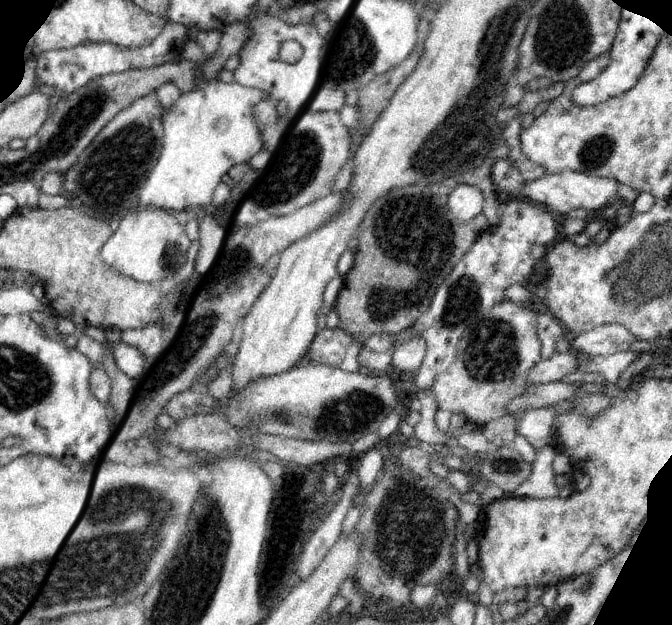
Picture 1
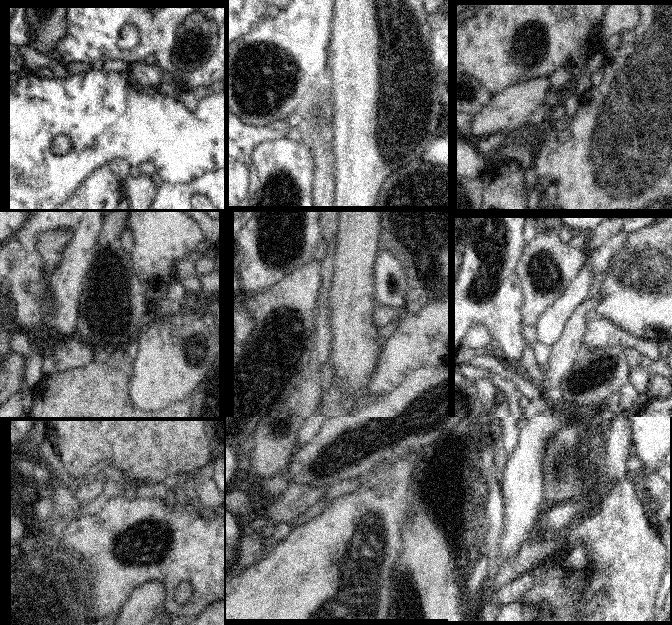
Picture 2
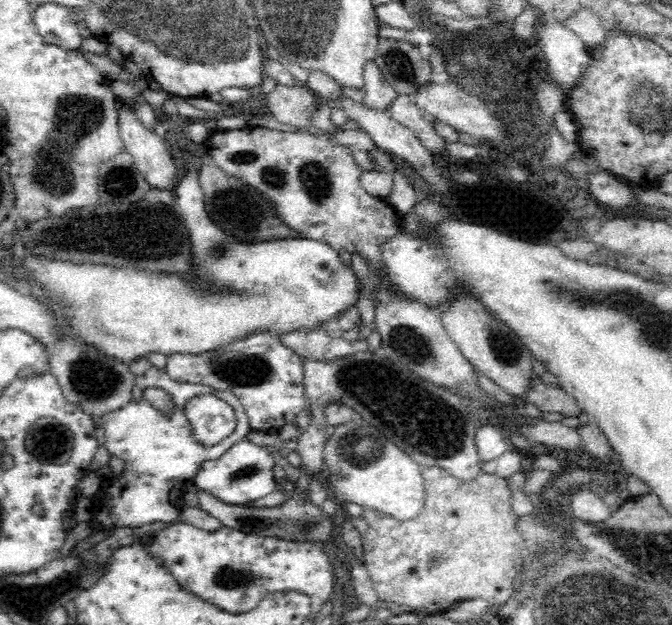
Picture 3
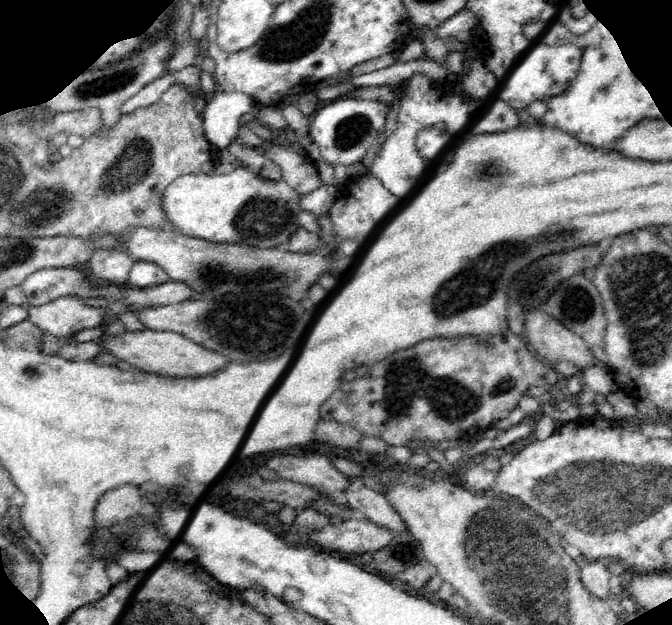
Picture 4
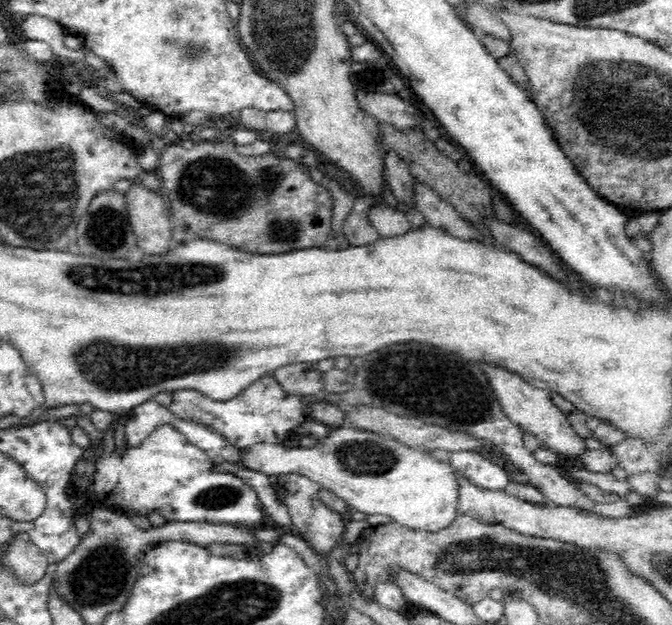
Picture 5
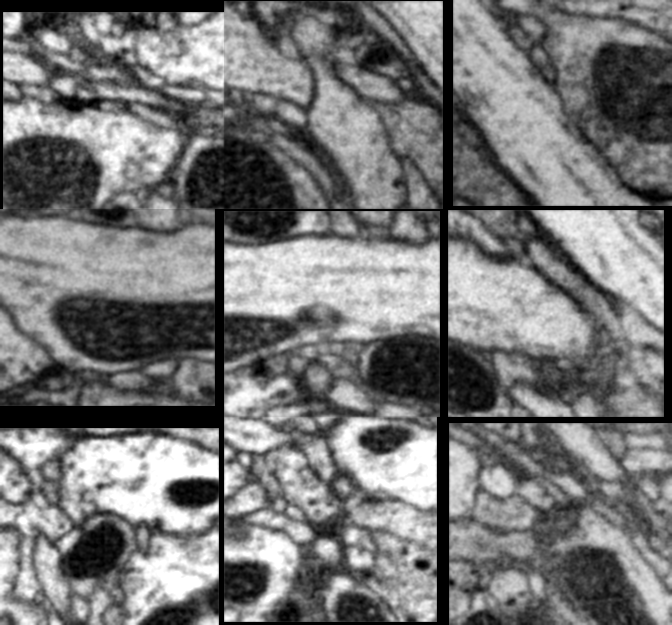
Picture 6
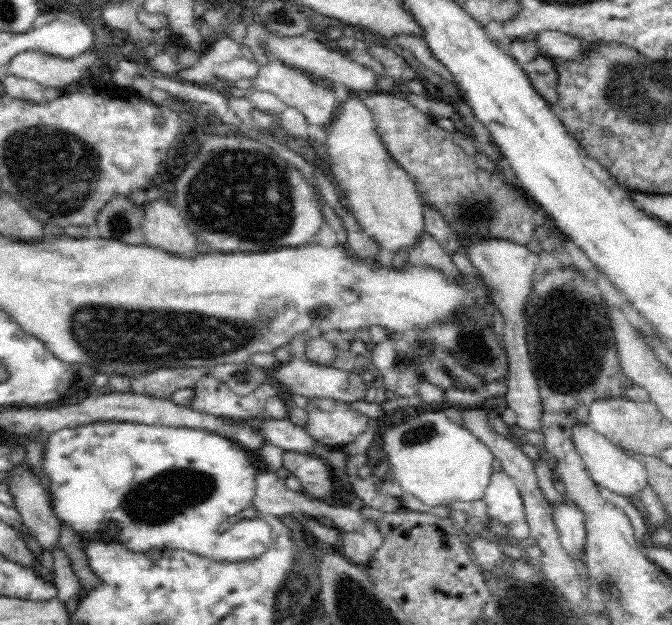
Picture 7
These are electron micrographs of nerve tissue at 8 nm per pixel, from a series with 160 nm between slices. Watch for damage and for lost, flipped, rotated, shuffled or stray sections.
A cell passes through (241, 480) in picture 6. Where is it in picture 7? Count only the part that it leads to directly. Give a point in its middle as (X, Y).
(151, 488)

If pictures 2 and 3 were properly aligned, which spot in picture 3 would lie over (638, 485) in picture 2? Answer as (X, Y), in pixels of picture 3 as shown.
(533, 21)

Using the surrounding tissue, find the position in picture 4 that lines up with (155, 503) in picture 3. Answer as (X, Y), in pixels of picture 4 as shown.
(411, 65)

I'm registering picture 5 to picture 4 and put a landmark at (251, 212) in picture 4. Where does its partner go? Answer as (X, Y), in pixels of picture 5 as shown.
(362, 471)

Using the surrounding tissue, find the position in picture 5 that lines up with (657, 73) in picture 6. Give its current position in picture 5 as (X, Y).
(638, 85)

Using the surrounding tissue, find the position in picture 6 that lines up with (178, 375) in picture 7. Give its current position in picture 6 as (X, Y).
(168, 364)

